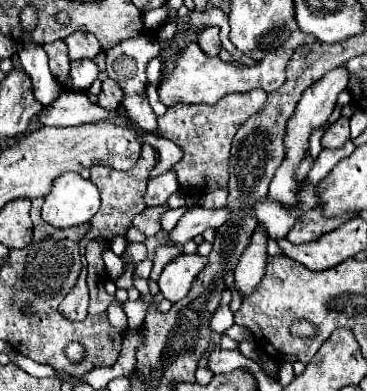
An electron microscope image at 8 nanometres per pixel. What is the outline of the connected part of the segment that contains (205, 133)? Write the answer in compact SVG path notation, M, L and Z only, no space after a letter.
M250 90L246 94L226 96L220 102L206 106L206 104L174 104L166 110L164 116L158 116L158 136L172 140L176 146L182 148L184 156L174 166L178 176L180 190L190 194L204 194L206 190L212 192L216 188L226 186L228 176L228 160L230 160L230 144L236 130L256 112L260 112L262 104L266 102L268 94L262 90Z

